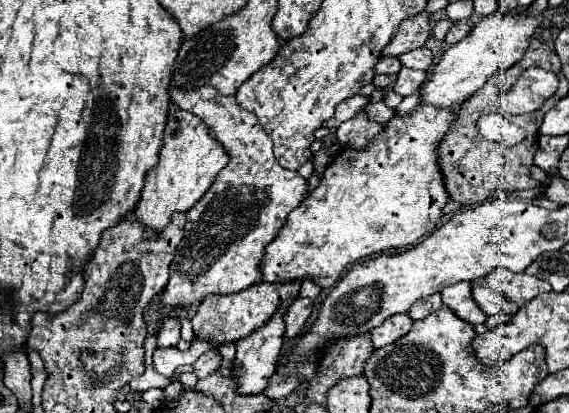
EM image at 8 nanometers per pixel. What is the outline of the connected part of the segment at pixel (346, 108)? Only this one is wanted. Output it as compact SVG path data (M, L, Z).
M360 94L348 98L348 100L344 100L344 102L340 102L340 104L336 106L334 118L330 118L328 122L324 122L324 126L326 126L326 128L338 128L342 122L354 118L360 110L364 110L364 106L366 106L368 102L370 102L370 98L368 98L368 96L360 96Z

